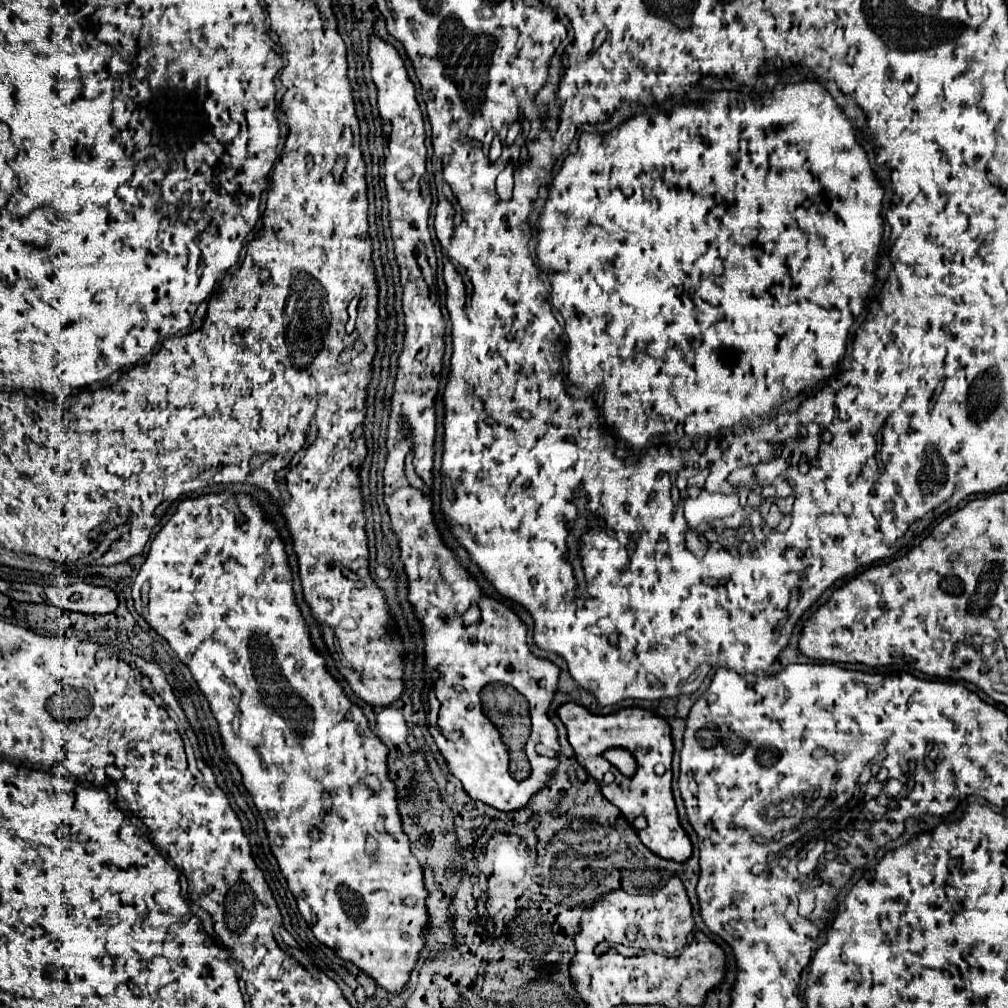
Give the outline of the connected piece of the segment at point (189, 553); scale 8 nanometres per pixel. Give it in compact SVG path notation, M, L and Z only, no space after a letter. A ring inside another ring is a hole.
M223 491L223 493L203 495L197 499L185 499L177 507L175 515L153 539L149 555L133 581L135 609L149 623L149 627L153 627L163 639L167 639L167 643L177 653L177 657L189 667L201 693L207 697L211 713L219 723L219 735L223 739L223 749L225 749L227 757L241 771L243 785L249 791L249 795L265 823L267 839L269 839L271 851L279 863L279 869L281 869L283 877L287 879L291 893L297 899L299 913L311 927L317 941L331 947L341 959L355 963L369 977L373 977L381 987L385 987L393 993L399 993L401 987L409 979L409 973L417 961L419 951L423 949L421 931L427 925L427 913L425 913L427 891L423 885L423 869L421 869L419 861L413 857L413 853L409 849L409 839L401 829L395 785L387 779L387 747L369 729L369 723L367 723L367 717L363 715L363 711L345 697L339 683L325 669L323 657L315 651L309 631L307 631L307 625L295 605L295 599L293 599L291 571L289 571L287 555L285 555L285 549L283 549L277 529L271 523L267 523L263 509L249 495L243 495L243 505L231 505L229 499L231 499L231 493ZM261 631L267 631L265 633L267 641L259 641L253 637L253 635L263 635ZM369 837L377 841L375 855L367 853Z

